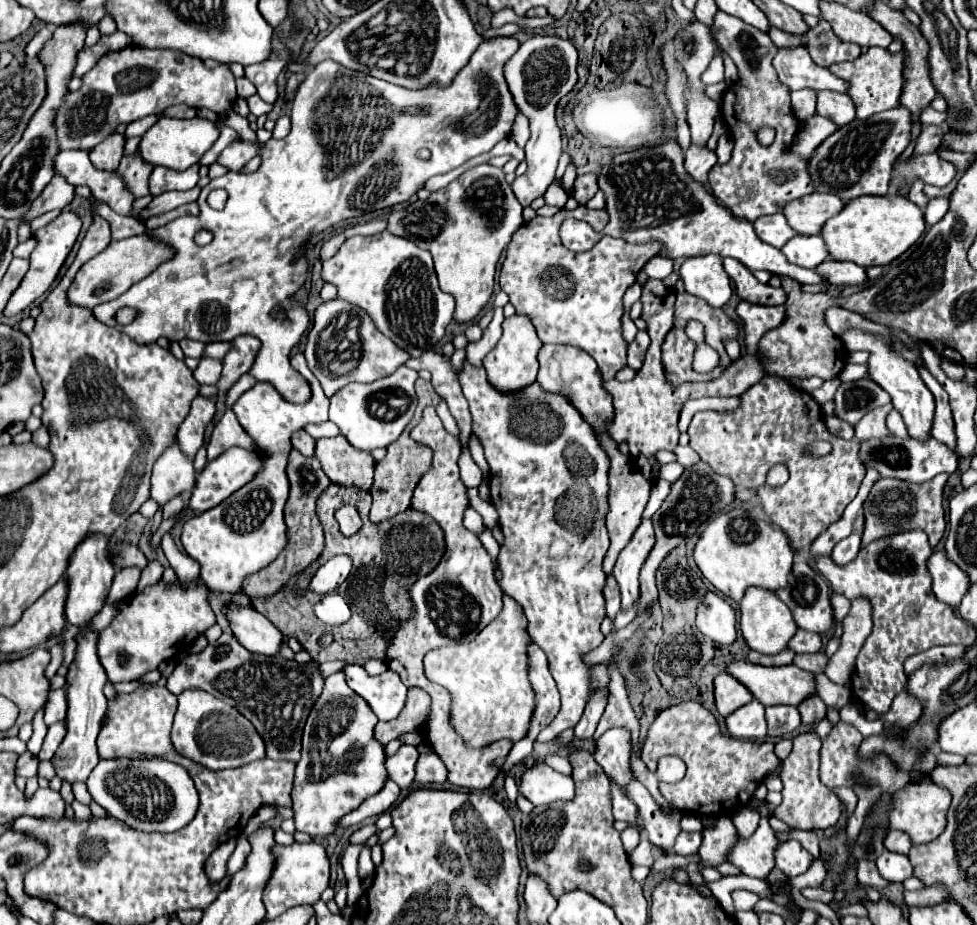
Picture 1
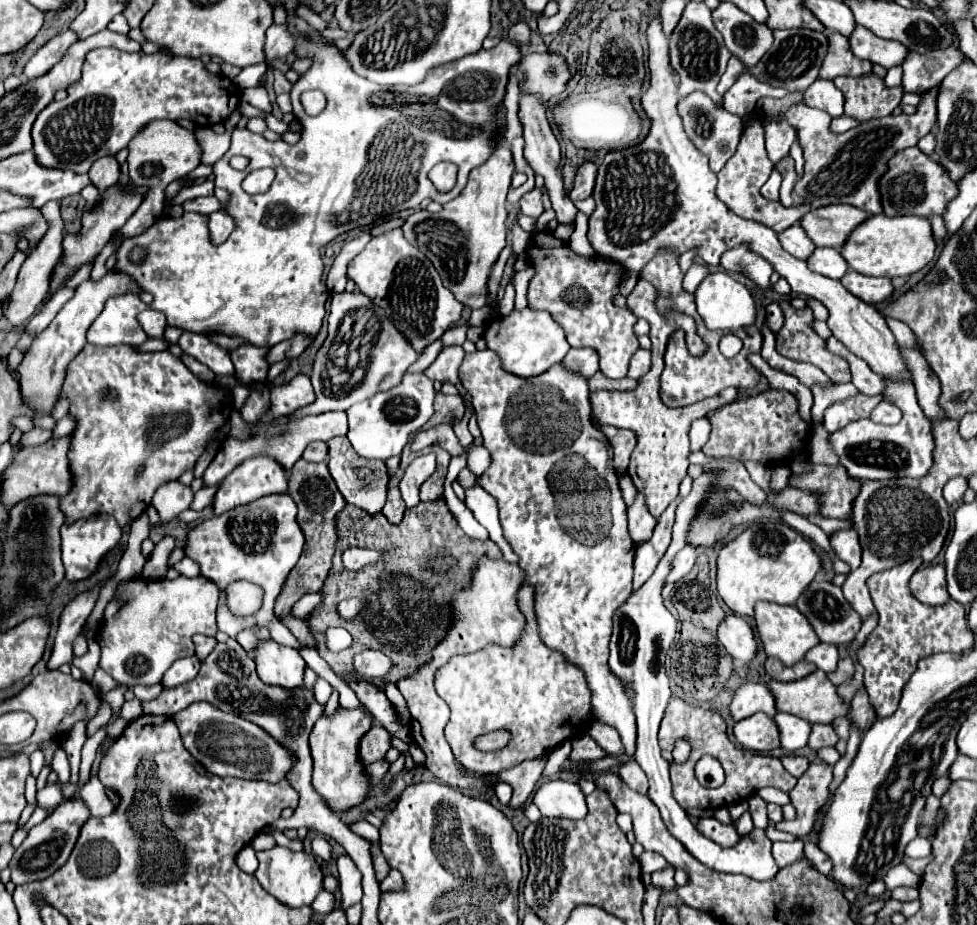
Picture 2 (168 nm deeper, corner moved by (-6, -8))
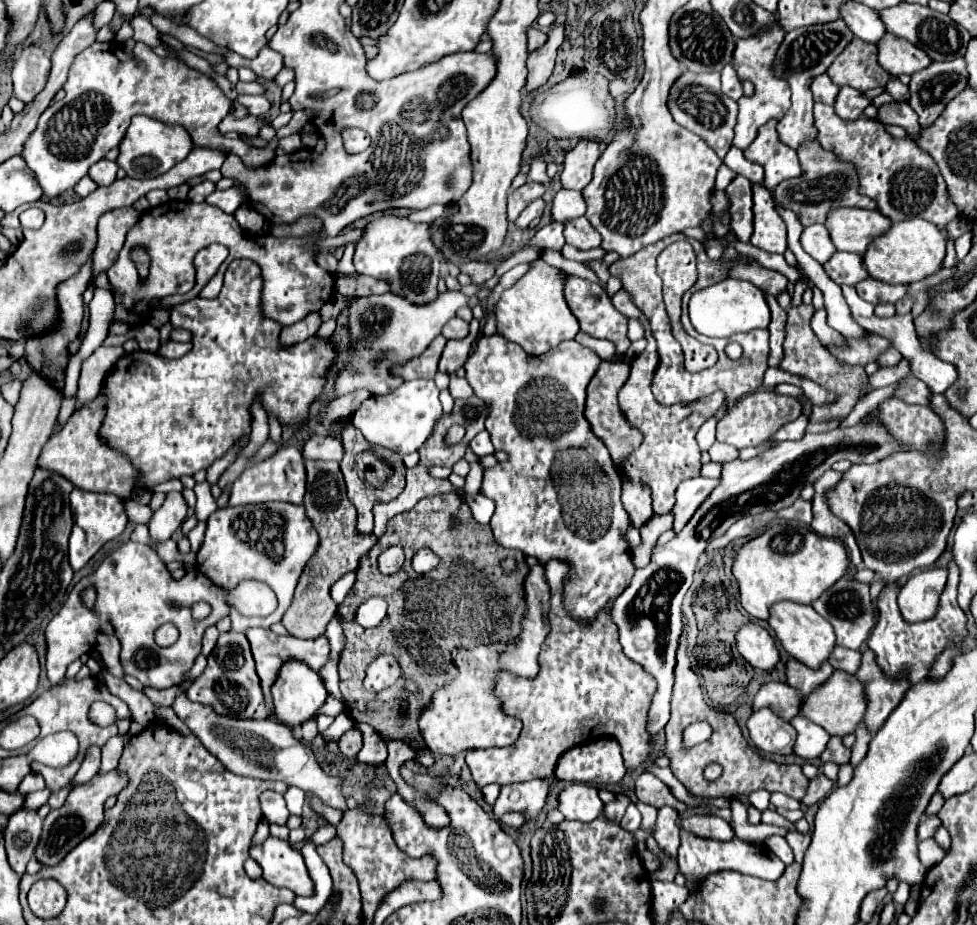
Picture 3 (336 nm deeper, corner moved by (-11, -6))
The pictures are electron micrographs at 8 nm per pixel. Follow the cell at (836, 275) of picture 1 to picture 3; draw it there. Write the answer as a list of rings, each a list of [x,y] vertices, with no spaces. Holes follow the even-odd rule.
[[[868,277],[868,279],[864,279],[856,285],[856,291],[864,301],[868,301],[872,305],[878,305],[878,303],[900,301],[906,293],[906,287],[904,285],[888,285],[888,283],[882,283],[882,281],[876,281],[876,279]]]

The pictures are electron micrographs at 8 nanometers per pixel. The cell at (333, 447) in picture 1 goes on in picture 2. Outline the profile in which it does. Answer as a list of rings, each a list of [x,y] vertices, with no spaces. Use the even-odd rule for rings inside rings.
[[[337,437],[331,439],[329,443],[329,471],[341,491],[341,495],[345,497],[345,501],[349,505],[361,507],[369,513],[377,513],[383,509],[385,503],[385,495],[387,495],[387,467],[383,461],[377,459],[363,459],[359,455],[355,455],[351,443],[347,437]]]

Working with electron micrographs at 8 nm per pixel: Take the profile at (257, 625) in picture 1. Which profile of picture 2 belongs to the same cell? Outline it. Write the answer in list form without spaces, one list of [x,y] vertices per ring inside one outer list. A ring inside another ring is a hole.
[[[267,639],[253,649],[253,659],[257,663],[257,675],[265,683],[281,687],[303,685],[305,661],[295,649]]]

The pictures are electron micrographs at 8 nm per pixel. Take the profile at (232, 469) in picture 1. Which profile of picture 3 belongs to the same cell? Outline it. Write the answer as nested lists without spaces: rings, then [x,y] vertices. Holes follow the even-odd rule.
[[[282,447],[272,457],[252,467],[246,467],[232,485],[228,505],[248,505],[248,503],[268,503],[268,501],[288,501],[302,505],[306,493],[306,469],[304,457],[298,447]]]

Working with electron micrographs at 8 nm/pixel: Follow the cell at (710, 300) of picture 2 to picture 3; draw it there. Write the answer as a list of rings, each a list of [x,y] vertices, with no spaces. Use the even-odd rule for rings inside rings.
[[[726,279],[722,283],[700,289],[690,299],[690,321],[694,329],[708,337],[730,337],[734,333],[748,333],[754,329],[768,329],[770,325],[770,307],[766,293],[750,281]]]

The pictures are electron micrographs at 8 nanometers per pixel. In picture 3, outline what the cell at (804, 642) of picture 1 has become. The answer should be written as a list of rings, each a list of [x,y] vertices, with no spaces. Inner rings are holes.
[[[836,647],[834,653],[832,653],[832,657],[830,657],[830,665],[834,669],[842,669],[846,673],[856,673],[860,669],[860,659],[862,659],[860,651]]]

